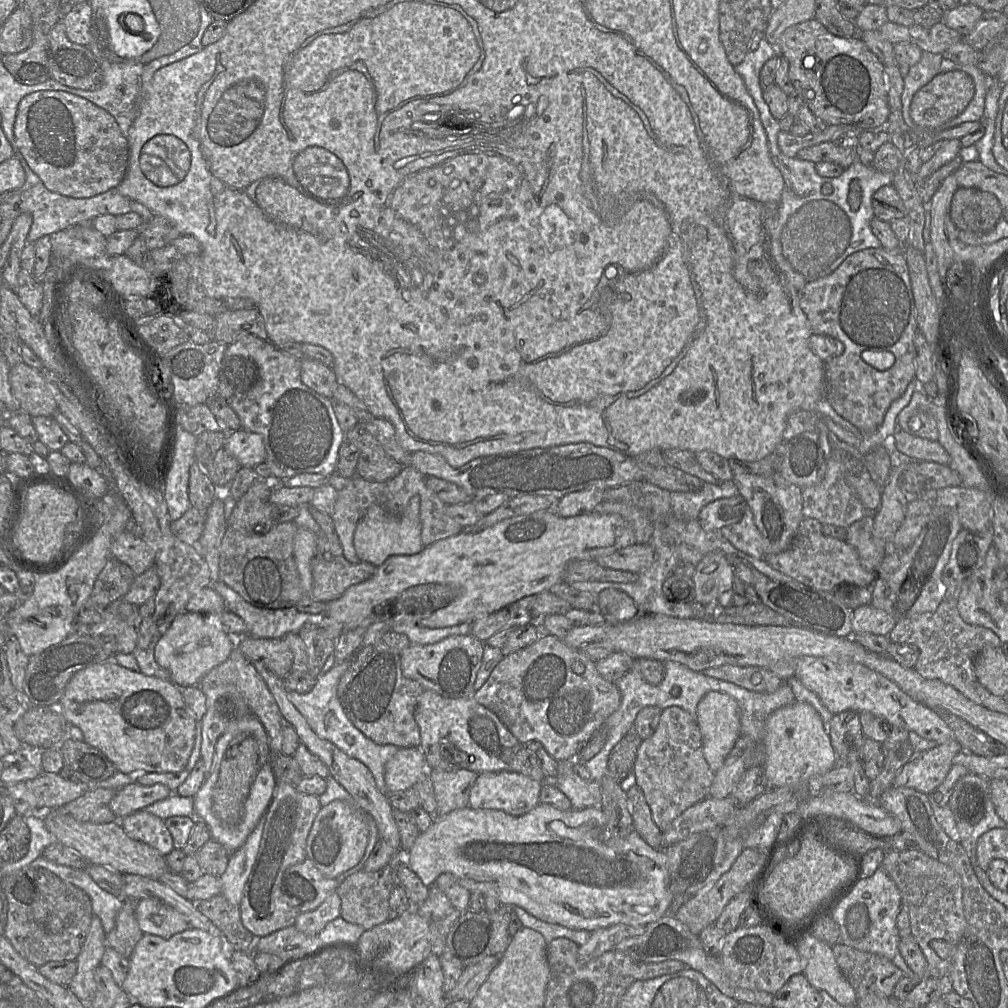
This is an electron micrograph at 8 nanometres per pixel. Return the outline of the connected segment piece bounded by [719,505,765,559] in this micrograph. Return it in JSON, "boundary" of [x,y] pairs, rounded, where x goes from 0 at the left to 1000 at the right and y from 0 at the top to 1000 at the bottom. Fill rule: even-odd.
{"boundary":[[[742,501],[733,518],[718,522],[713,528],[730,545],[751,555],[758,554],[757,535]]]}

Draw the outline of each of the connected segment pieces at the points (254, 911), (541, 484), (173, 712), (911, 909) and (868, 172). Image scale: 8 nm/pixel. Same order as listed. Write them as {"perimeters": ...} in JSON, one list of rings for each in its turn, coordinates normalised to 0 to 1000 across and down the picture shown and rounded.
{"perimeters":[[[[275,776],[264,808],[257,843],[237,898],[241,918],[252,929],[262,930],[293,917],[298,905],[282,888],[280,872],[286,860],[299,856],[305,851],[305,830],[318,802],[315,790],[298,787],[286,776]]],[[[584,438],[481,452],[467,456],[455,464],[448,463],[436,450],[414,447],[407,451],[407,462],[422,472],[432,472],[452,480],[467,494],[498,489],[505,494],[535,491],[557,495],[570,487],[585,484],[604,485],[639,476],[638,469],[628,453]]],[[[111,654],[76,666],[57,702],[69,720],[81,725],[83,736],[100,744],[123,770],[181,765],[192,740],[195,714],[184,698],[180,684],[170,676],[131,666]]],[[[913,843],[879,845],[873,859],[892,883],[894,896],[902,907],[904,926],[921,955],[923,970],[940,968],[941,954],[934,951],[924,939],[925,934],[950,937],[959,922],[955,901],[955,881],[951,868],[941,859]]],[[[757,38],[752,48],[728,68],[738,79],[748,99],[761,133],[765,158],[778,177],[771,219],[763,231],[764,254],[783,280],[794,288],[801,281],[824,272],[842,253],[856,247],[874,245],[863,224],[868,215],[865,194],[875,185],[885,183],[887,172],[874,171],[850,159],[832,176],[821,177],[810,171],[806,160],[776,152],[772,144],[773,120],[766,115],[754,83],[757,64],[769,56],[770,47]]]]}

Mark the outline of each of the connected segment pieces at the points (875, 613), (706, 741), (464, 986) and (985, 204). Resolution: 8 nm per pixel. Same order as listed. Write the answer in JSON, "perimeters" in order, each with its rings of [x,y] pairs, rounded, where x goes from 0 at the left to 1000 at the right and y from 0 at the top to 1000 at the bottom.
{"perimeters":[[[[864,599],[854,600],[845,608],[846,628],[882,630],[888,619],[889,616],[884,610]]],[[[702,687],[691,699],[690,715],[696,732],[698,753],[709,767],[735,729],[732,698],[721,688]]],[[[498,947],[484,948],[470,957],[461,959],[451,979],[440,985],[442,997],[453,992],[467,993]]],[[[951,186],[945,192],[942,214],[951,228],[981,230],[995,216],[990,196],[969,187]]]]}

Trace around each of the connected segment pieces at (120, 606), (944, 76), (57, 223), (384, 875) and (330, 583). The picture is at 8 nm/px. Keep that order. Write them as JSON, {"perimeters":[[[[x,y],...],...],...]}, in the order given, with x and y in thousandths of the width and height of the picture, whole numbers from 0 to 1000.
{"perimeters":[[[[122,594],[115,595],[103,604],[102,616],[109,628],[115,632],[117,647],[132,648],[141,617],[138,602]]],[[[954,70],[932,72],[907,93],[903,103],[904,118],[915,127],[931,127],[951,115],[961,104],[966,93],[967,84],[960,73]]],[[[39,181],[22,190],[20,201],[20,210],[32,213],[32,223],[26,236],[26,242],[34,241],[44,233],[51,233],[80,220],[91,219],[99,213],[117,214],[129,209],[129,197],[120,193],[116,186],[88,196],[71,196],[52,190],[42,181]]],[[[383,858],[373,865],[355,864],[342,872],[333,885],[338,892],[338,910],[366,923],[387,912],[386,893],[393,878],[393,864]]],[[[333,528],[328,532],[323,532],[318,529],[314,532],[314,548],[309,557],[311,581],[308,591],[313,595],[321,598],[333,595],[348,581],[368,573],[371,570],[373,563],[373,562],[365,558],[357,557],[352,560],[346,558],[341,553],[340,544]]]]}

